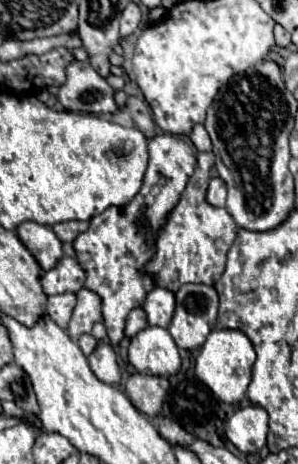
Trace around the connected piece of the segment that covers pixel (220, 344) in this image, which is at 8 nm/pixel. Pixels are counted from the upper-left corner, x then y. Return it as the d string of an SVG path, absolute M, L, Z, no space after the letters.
M211 330L195 360L195 374L225 404L239 404L251 382L253 362L255 350L251 346L251 340L241 330Z

